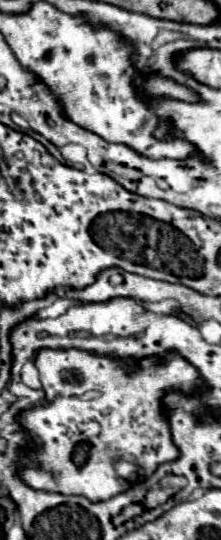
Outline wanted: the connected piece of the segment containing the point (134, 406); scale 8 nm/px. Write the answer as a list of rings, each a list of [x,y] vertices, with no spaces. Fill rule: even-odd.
[[[38,349],[34,355],[34,365],[40,373],[46,405],[34,405],[18,415],[18,423],[22,425],[24,433],[32,437],[36,441],[34,447],[38,447],[38,451],[34,451],[34,447],[24,449],[24,457],[28,457],[30,463],[18,467],[18,477],[24,485],[36,491],[82,495],[98,503],[132,487],[130,481],[116,473],[116,461],[134,463],[138,467],[138,481],[146,481],[152,477],[158,465],[178,459],[180,451],[172,441],[170,421],[162,409],[162,393],[166,393],[166,389],[194,389],[194,385],[198,385],[198,369],[194,369],[194,365],[190,365],[190,361],[184,357],[178,357],[178,353],[170,353],[166,361],[150,361],[150,357],[146,357],[146,361],[134,361],[138,369],[126,369],[126,365],[122,365],[122,361],[114,361],[114,357],[98,357],[98,353],[86,353],[82,349]],[[82,439],[92,445],[92,451],[84,467],[76,467],[72,463],[72,451]]]

